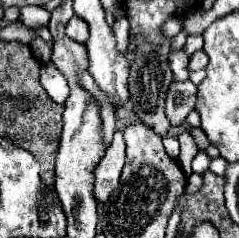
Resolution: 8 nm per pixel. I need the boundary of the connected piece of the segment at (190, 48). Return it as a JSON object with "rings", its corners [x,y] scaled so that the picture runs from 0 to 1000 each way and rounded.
{"rings":[[[803,143],[803,151],[787,151],[787,168],[778,168],[778,185],[770,185],[770,218],[778,218],[787,235],[803,235],[820,210],[845,202],[845,185],[854,185],[845,143]]]}

